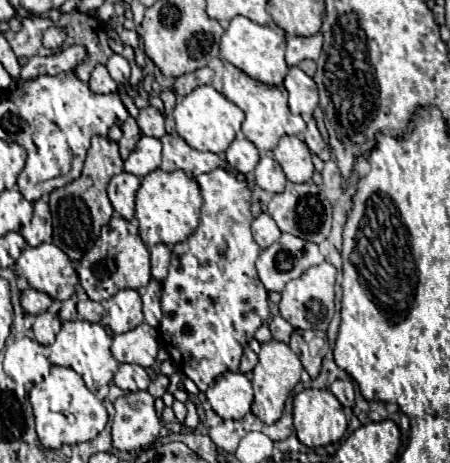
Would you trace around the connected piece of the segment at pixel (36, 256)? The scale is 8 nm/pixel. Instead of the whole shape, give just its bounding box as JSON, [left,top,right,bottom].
[16,244,78,300]

